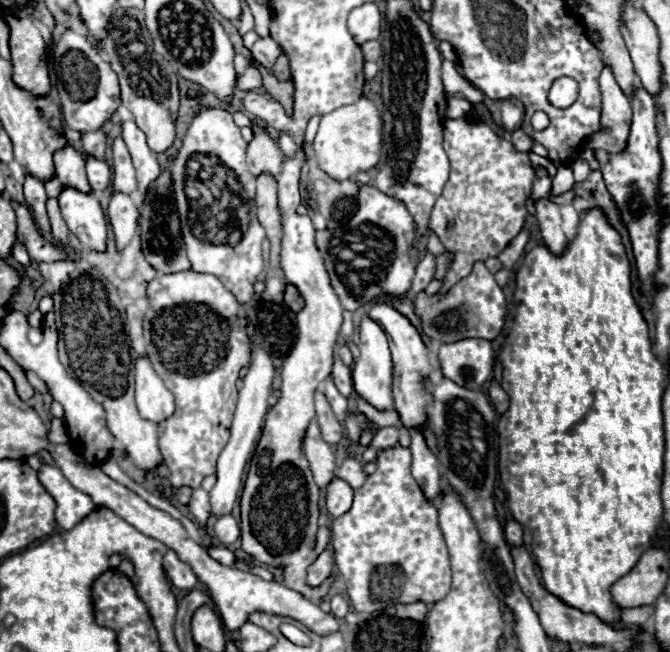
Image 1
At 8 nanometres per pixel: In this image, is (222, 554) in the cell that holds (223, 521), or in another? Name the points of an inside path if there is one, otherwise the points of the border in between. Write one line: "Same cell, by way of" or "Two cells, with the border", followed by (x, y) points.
Two cells, with the border (214, 544), (234, 548)

